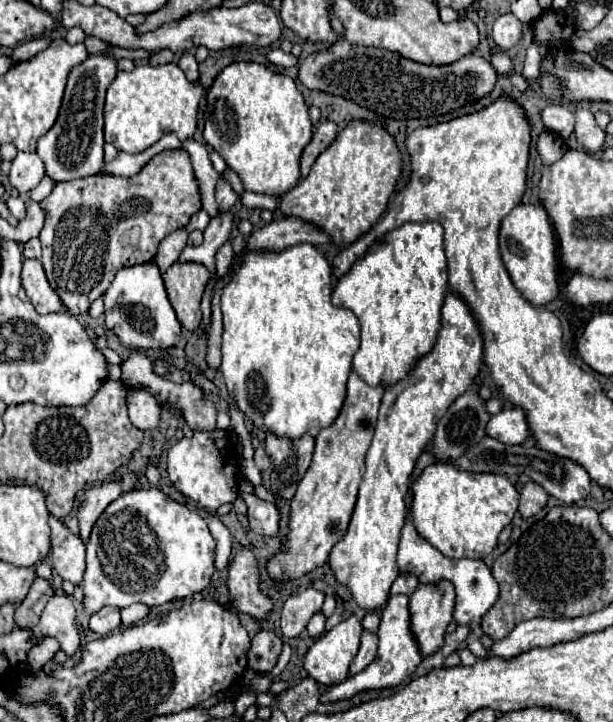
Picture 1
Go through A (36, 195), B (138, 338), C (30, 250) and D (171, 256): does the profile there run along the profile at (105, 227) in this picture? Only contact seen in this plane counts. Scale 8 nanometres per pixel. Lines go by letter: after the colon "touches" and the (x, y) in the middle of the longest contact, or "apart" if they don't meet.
A: touches (49, 194)
B: touches (123, 268)
C: touches (41, 247)
D: touches (163, 238)

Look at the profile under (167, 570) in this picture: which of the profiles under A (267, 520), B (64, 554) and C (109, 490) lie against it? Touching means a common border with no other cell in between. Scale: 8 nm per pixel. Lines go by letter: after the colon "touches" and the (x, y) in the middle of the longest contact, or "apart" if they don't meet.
A: apart
B: touches (85, 564)
C: touches (104, 509)

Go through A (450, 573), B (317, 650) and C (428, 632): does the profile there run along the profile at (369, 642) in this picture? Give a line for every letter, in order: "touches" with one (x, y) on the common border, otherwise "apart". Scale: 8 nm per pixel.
A: apart
B: touches (356, 653)
C: apart

